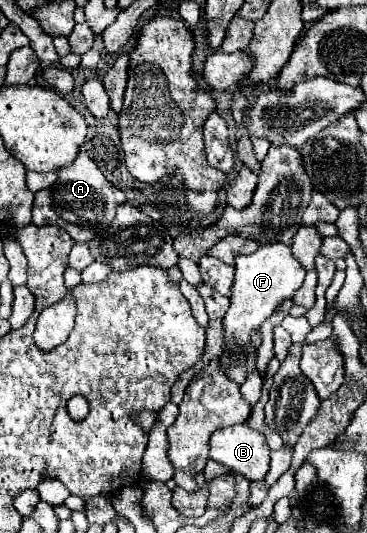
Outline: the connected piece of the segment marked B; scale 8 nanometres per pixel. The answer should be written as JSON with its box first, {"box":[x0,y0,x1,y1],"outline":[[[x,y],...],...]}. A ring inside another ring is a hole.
{"box":[210,425,270,481],"outline":[[[232,425],[212,433],[210,459],[222,463],[232,473],[244,475],[248,481],[260,481],[268,473],[268,467],[270,467],[270,447],[266,445],[266,437],[262,437],[262,433],[250,429],[248,425]]]}

